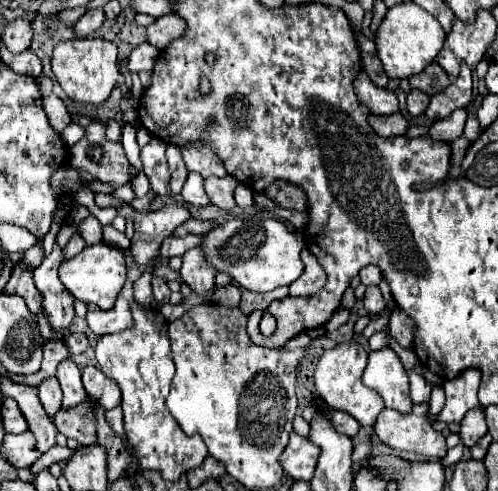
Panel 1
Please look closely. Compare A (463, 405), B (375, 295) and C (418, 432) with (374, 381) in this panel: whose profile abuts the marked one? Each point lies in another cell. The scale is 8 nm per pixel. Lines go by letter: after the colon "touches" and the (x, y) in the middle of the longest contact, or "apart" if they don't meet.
A: apart
B: apart
C: touches (399, 411)

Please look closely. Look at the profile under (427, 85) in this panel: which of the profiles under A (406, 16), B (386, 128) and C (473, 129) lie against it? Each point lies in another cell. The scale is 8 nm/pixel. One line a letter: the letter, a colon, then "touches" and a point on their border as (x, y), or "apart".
A: touches (423, 70)
B: apart
C: apart

